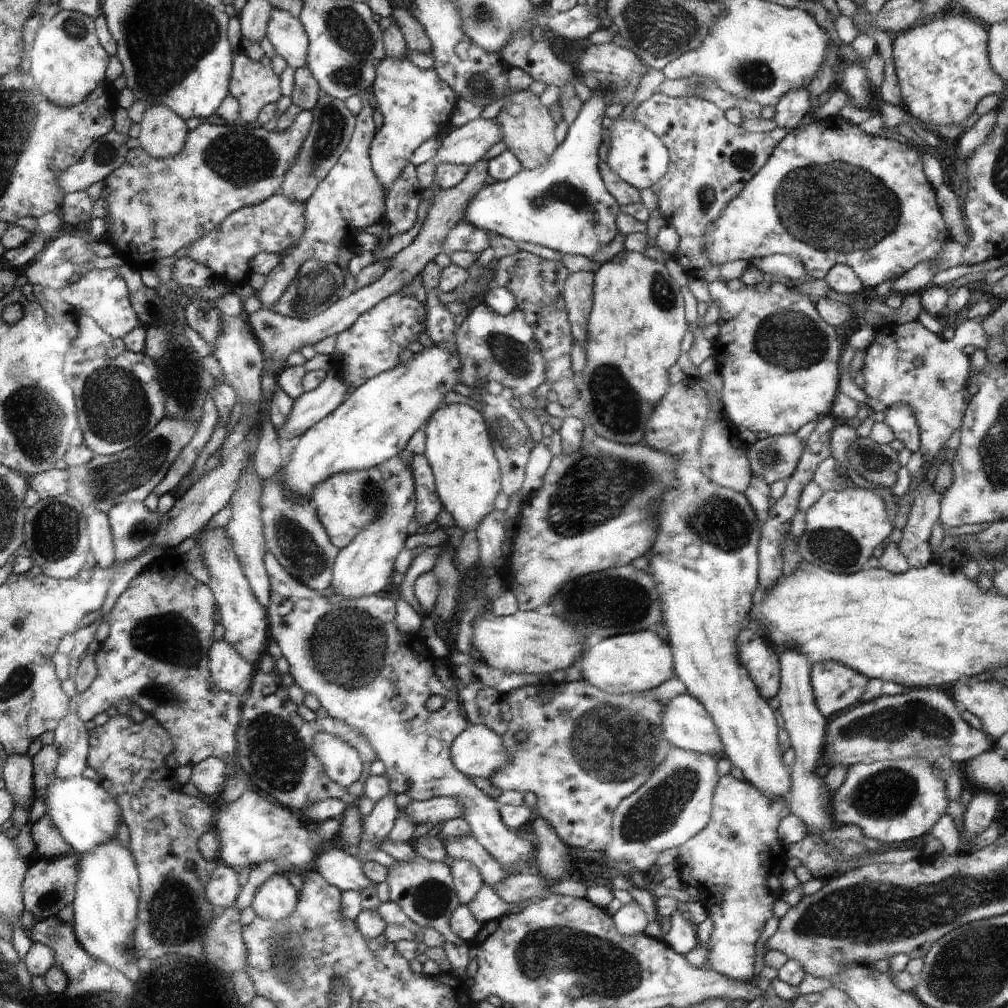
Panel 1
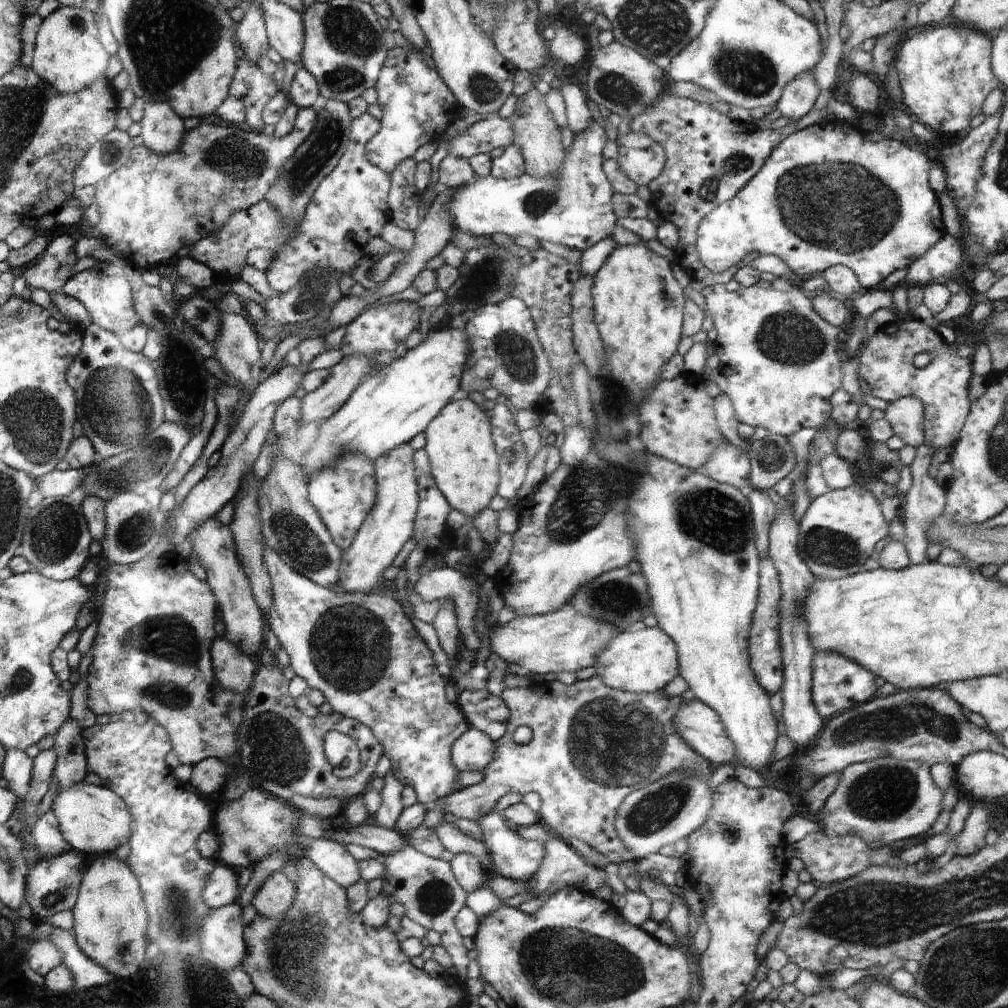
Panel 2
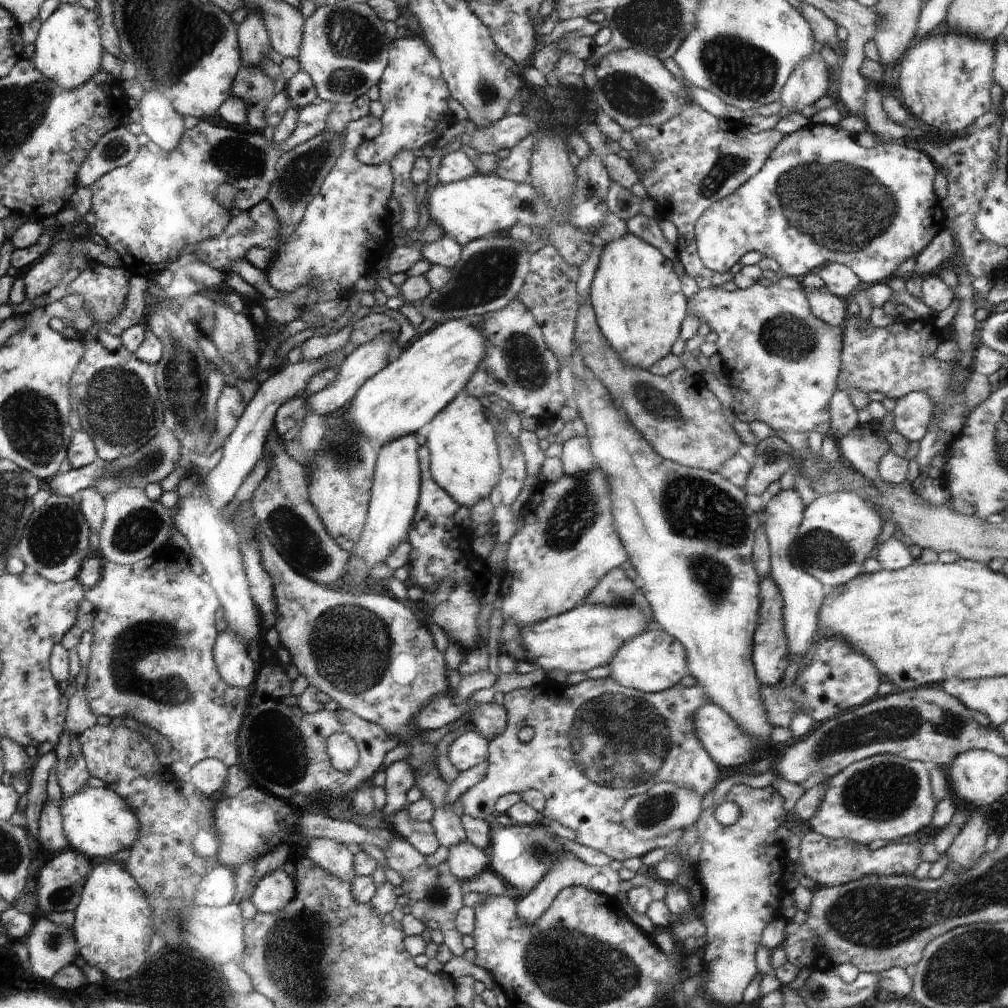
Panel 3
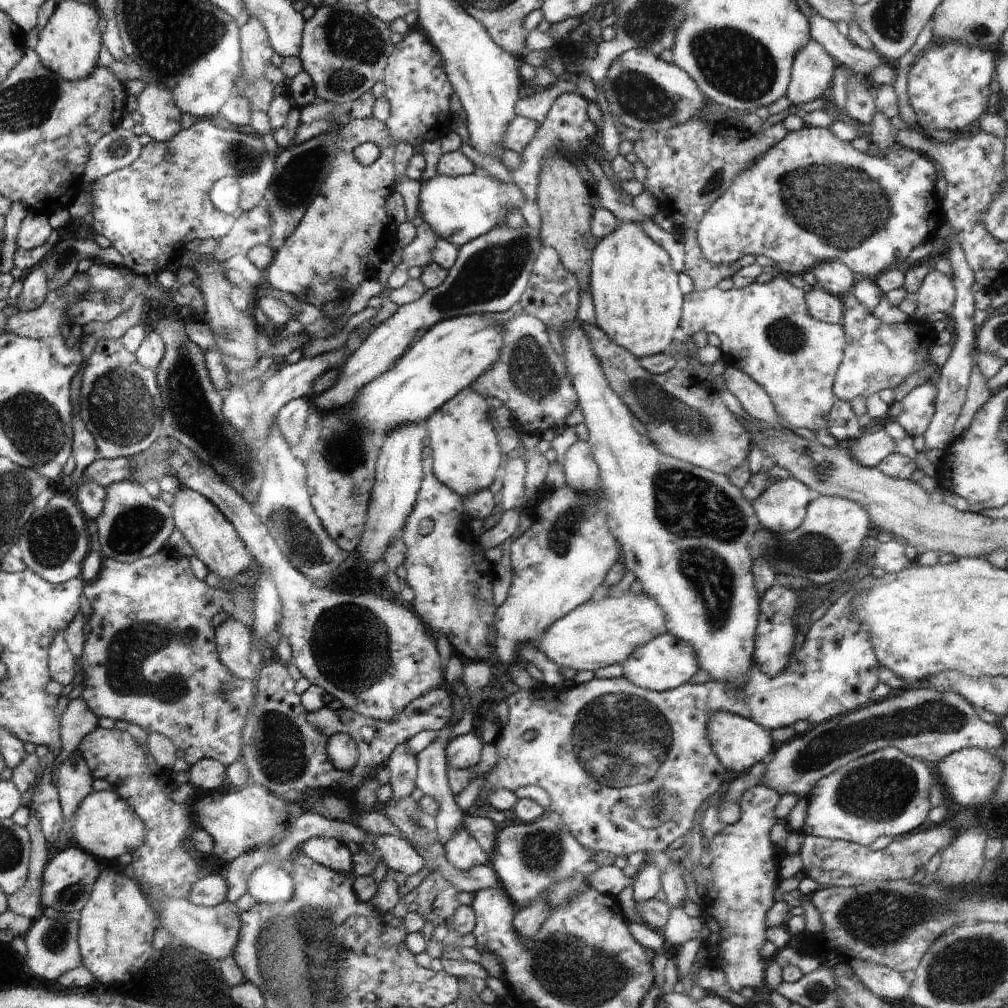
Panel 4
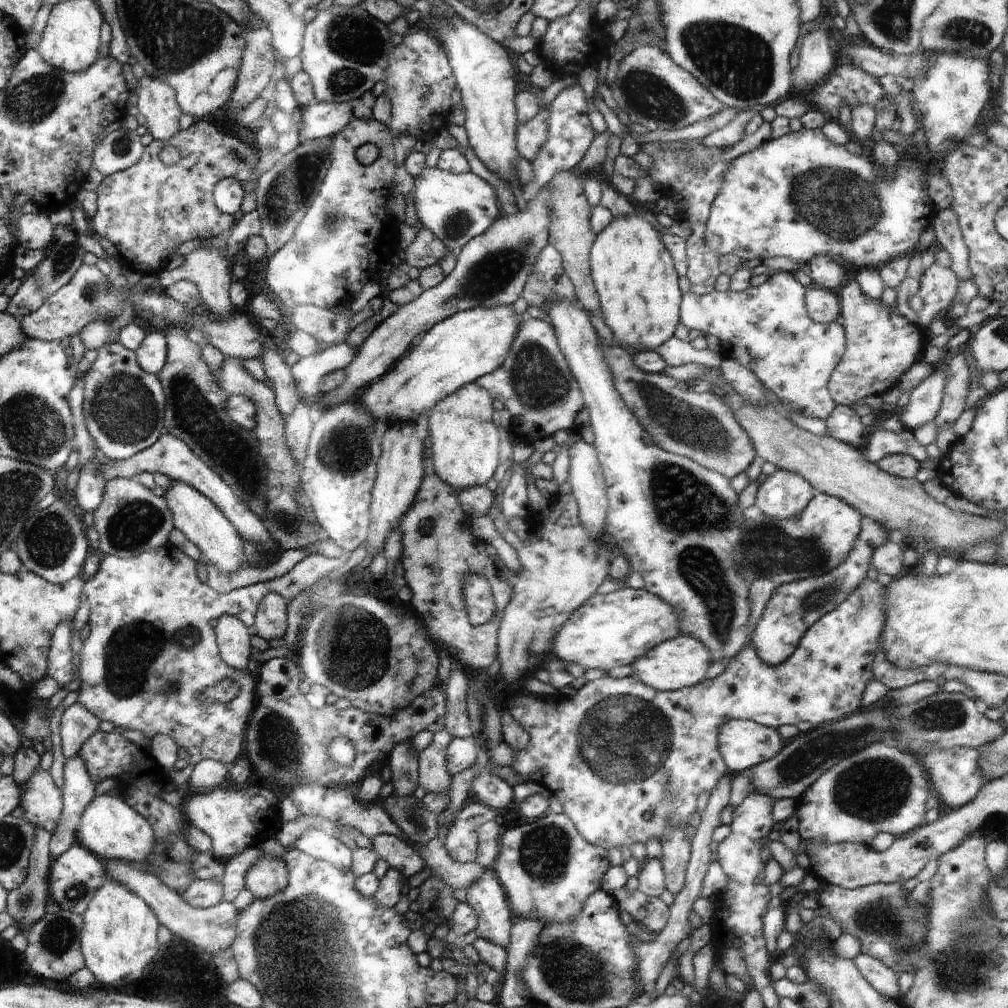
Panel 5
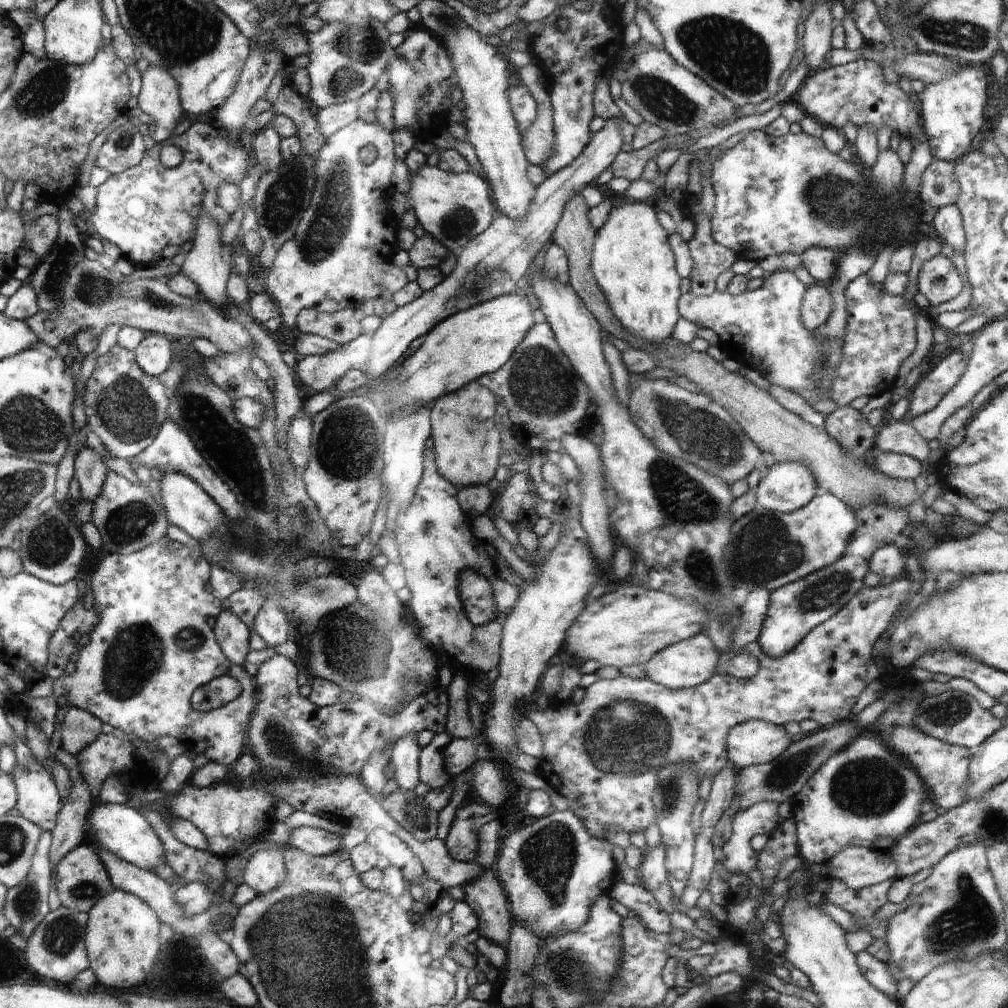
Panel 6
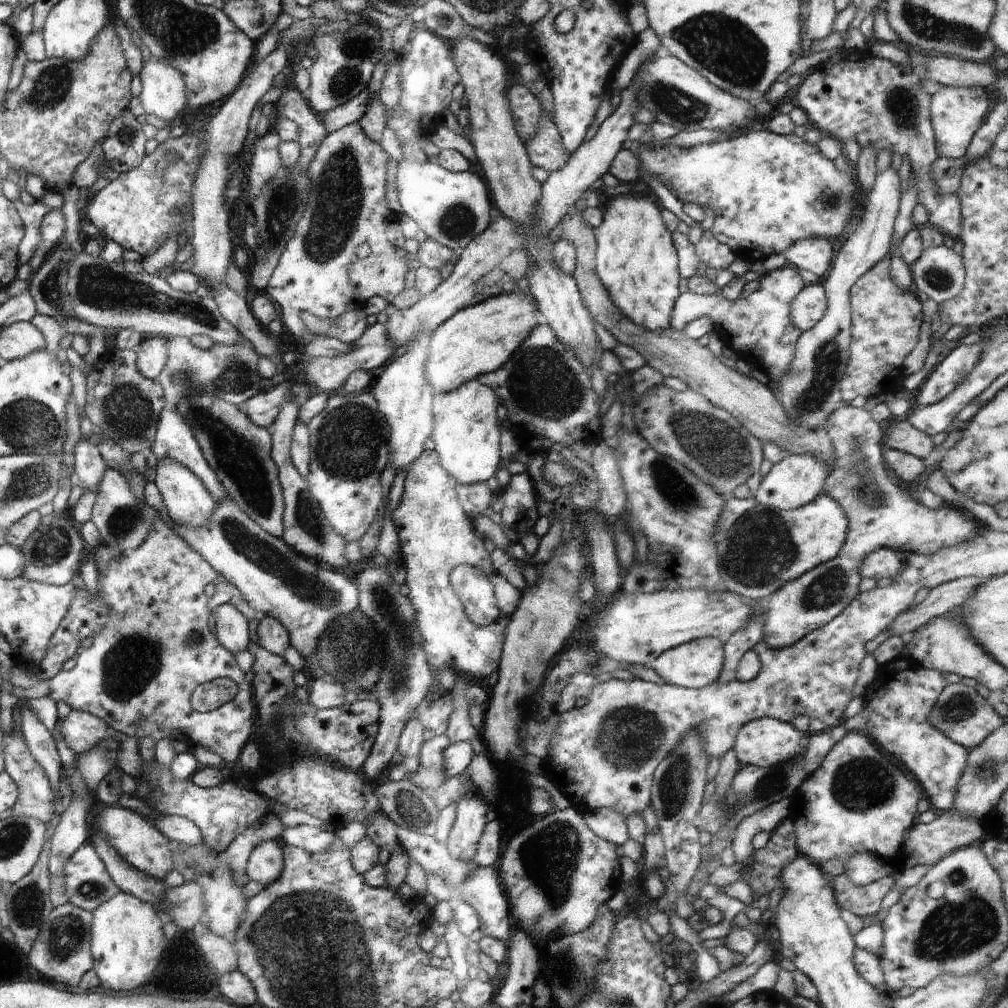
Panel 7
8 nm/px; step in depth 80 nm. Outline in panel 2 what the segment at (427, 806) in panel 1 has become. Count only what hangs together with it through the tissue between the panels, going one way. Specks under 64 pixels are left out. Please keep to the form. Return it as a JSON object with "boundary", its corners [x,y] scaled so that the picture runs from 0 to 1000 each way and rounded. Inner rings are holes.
{"boundary":[[[591,670],[567,680],[540,676],[528,677],[518,683],[500,683],[497,691],[506,705],[502,728],[491,736],[490,752],[481,760],[479,774],[450,786],[442,794],[442,807],[474,816],[490,804],[500,788],[534,786],[540,798],[536,814],[541,815],[556,832],[565,837],[564,831],[573,831],[601,849],[605,856],[615,858],[619,854],[631,853],[630,847],[612,828],[610,808],[627,785],[635,784],[668,765],[683,765],[693,760],[695,750],[674,729],[669,718],[669,711],[680,694],[685,694],[685,688],[662,689],[659,684],[644,688],[616,686],[597,677]],[[514,720],[528,723],[525,736],[510,735],[508,728]]]}

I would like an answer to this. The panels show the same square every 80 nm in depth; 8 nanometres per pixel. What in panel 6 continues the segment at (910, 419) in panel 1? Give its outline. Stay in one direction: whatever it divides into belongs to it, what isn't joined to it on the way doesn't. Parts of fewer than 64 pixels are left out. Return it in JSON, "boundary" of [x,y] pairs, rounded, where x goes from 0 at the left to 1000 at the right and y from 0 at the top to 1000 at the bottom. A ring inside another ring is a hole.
{"boundary":[[[947,347],[935,356],[919,375],[915,375],[913,381],[906,383],[901,418],[924,408],[933,399],[956,371],[960,355],[958,347]]]}

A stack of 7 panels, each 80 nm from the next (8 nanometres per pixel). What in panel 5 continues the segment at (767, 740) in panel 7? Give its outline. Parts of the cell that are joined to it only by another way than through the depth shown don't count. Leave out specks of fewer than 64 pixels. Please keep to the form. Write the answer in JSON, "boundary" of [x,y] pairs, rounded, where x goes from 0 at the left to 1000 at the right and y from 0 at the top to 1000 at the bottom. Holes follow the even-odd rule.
{"boundary":[[[726,713],[713,721],[712,738],[724,768],[729,770],[771,750],[779,736],[769,722]]]}

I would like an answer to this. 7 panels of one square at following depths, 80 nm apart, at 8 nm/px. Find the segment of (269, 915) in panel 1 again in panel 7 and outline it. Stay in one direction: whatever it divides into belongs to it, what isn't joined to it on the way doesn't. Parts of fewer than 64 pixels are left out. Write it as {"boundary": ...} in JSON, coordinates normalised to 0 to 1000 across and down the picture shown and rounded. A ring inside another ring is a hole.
{"boundary":[[[274,832],[265,833],[249,843],[243,859],[248,874],[257,875],[263,880],[278,869],[281,860],[280,838]]]}

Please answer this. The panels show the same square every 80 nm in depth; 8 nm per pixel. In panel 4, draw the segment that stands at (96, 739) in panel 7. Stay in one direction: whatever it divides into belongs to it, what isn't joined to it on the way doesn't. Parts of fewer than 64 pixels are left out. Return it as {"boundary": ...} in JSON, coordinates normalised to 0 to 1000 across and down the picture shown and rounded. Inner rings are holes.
{"boundary":[[[80,690],[68,696],[59,714],[62,737],[60,745],[63,752],[77,745],[83,731],[97,720],[97,711],[93,710],[93,706],[89,706]]]}

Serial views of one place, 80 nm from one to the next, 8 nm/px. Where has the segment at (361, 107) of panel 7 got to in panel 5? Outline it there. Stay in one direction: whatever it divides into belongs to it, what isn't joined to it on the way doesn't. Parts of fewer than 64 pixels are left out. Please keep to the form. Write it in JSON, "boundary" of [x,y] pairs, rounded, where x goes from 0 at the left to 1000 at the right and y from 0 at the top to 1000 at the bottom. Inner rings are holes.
{"boundary":[[[315,102],[304,105],[301,113],[303,127],[298,139],[328,138],[341,129],[350,117],[349,106],[345,102]]]}

